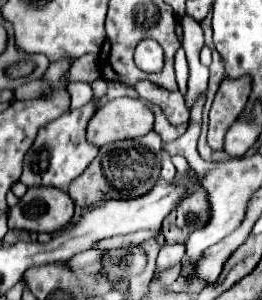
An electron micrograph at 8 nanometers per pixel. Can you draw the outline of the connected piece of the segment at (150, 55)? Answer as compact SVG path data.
M146 38L136 46L134 62L144 72L160 72L164 66L164 51L161 45Z

